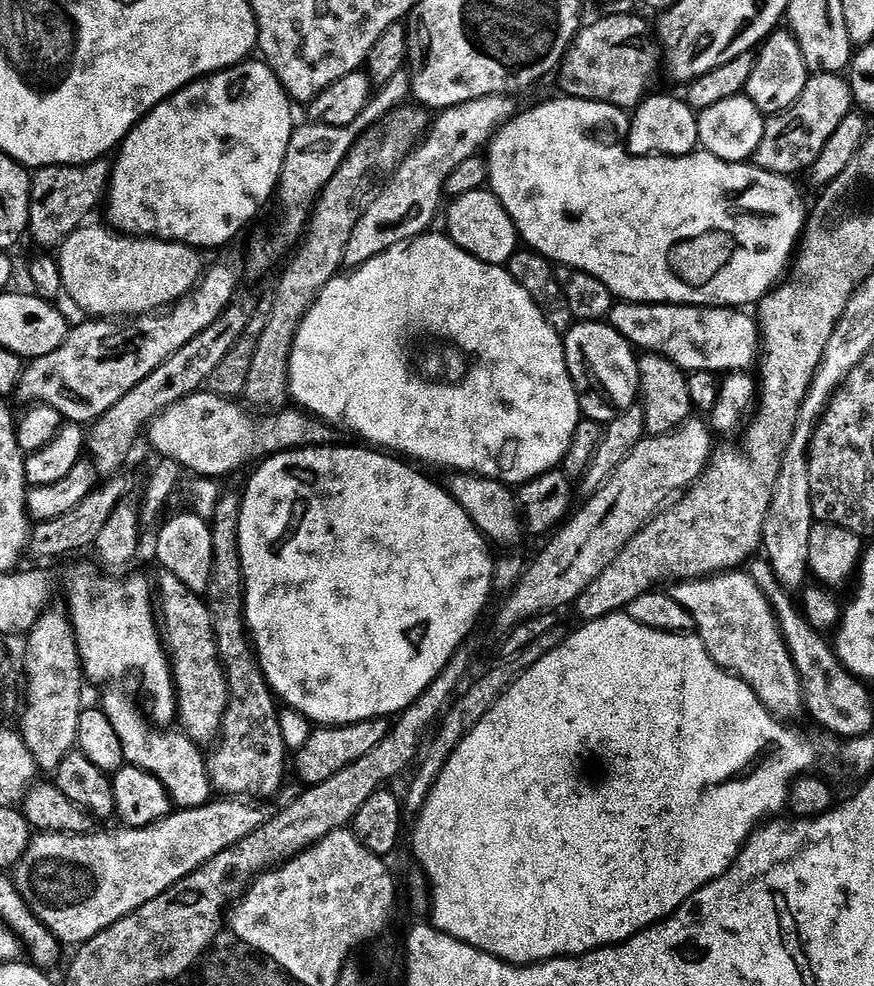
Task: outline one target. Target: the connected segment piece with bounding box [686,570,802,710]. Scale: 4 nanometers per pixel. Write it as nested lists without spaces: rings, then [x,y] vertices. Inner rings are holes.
[[[732,570],[727,574],[716,574],[711,578],[700,578],[695,581],[696,589],[693,590],[692,596],[696,600],[687,601],[686,607],[692,613],[692,622],[695,631],[702,638],[702,642],[707,646],[709,654],[714,658],[714,662],[719,664],[720,667],[728,669],[729,672],[737,675],[740,679],[745,680],[755,692],[760,693],[760,699],[768,705],[769,709],[777,710],[776,708],[784,708],[787,704],[792,704],[801,699],[802,693],[800,690],[800,675],[796,673],[796,667],[792,661],[792,656],[788,653],[788,644],[784,640],[783,634],[780,633],[780,625],[776,623],[775,616],[772,615],[771,605],[768,603],[767,598],[764,597],[764,592],[759,586],[753,582],[751,575],[744,570]]]

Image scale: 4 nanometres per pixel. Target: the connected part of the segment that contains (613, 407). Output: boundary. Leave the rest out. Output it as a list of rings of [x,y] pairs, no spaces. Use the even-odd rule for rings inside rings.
[[[582,320],[563,333],[566,366],[572,375],[580,406],[591,419],[607,422],[616,419],[618,410],[627,410],[637,403],[640,391],[637,353],[632,344],[608,322]]]

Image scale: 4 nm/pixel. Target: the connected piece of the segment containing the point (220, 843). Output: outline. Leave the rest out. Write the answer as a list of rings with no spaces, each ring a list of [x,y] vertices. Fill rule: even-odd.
[[[287,783],[273,801],[251,798],[244,794],[224,798],[221,804],[209,802],[201,808],[173,811],[145,828],[121,827],[121,832],[97,831],[91,835],[68,835],[64,852],[72,852],[76,860],[40,856],[40,844],[30,841],[23,856],[14,865],[14,880],[20,891],[38,910],[51,910],[57,905],[80,907],[92,900],[92,930],[95,936],[119,919],[126,918],[144,904],[170,890],[176,883],[191,876],[206,862],[218,856],[244,836],[275,819],[279,807],[288,807],[302,796],[301,783]]]

